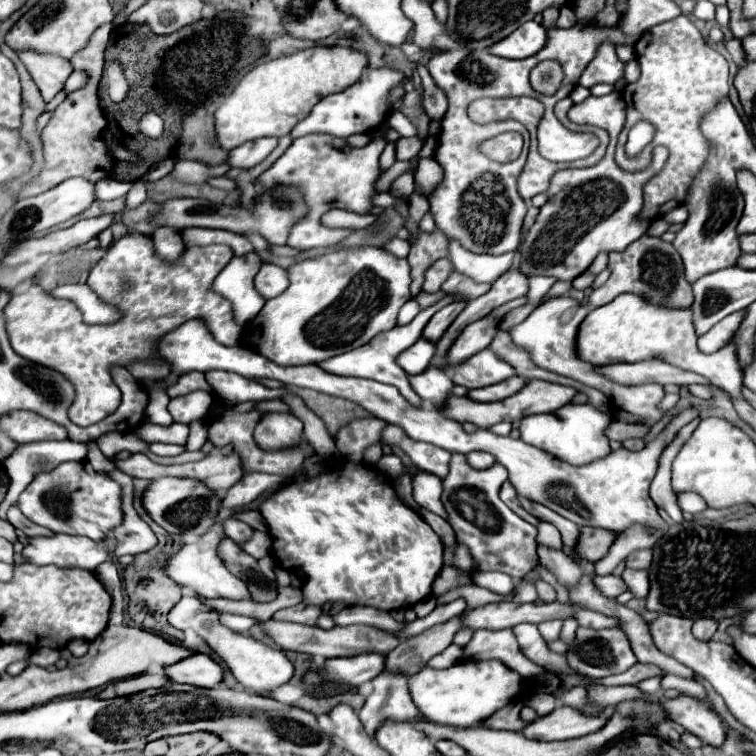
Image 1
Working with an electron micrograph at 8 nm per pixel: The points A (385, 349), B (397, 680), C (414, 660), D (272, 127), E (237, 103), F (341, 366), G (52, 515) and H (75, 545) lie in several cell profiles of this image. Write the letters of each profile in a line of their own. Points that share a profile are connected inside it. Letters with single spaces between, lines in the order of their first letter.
A F
B
C
D E
G
H

